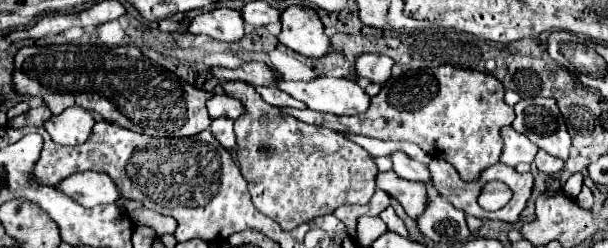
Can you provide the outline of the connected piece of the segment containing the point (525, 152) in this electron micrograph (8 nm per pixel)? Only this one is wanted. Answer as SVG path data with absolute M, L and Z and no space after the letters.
M504 127L502 129L502 139L504 139L504 153L500 157L502 163L514 167L520 161L524 161L524 163L534 161L536 145L532 145L532 141L528 141L528 137L516 133L512 127Z

